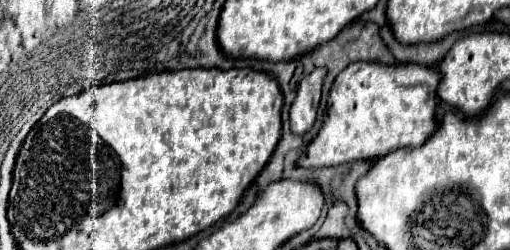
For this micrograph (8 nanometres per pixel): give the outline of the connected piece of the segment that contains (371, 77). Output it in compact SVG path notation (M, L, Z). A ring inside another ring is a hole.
M374 61L348 65L330 89L326 119L298 165L334 167L360 159L380 159L400 147L422 145L436 129L438 83L436 67L416 63L378 65Z

